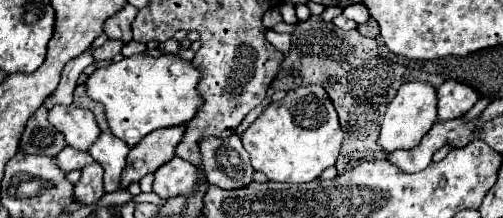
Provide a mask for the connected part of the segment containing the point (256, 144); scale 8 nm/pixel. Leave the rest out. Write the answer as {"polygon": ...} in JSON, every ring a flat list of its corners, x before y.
{"polygon":[[301,86,289,92,281,102,269,104,265,112,241,134,245,150,251,154,251,164,257,172,263,172,273,182,311,182,325,168,333,166,343,140,343,130,337,120,337,112,321,86]]}

